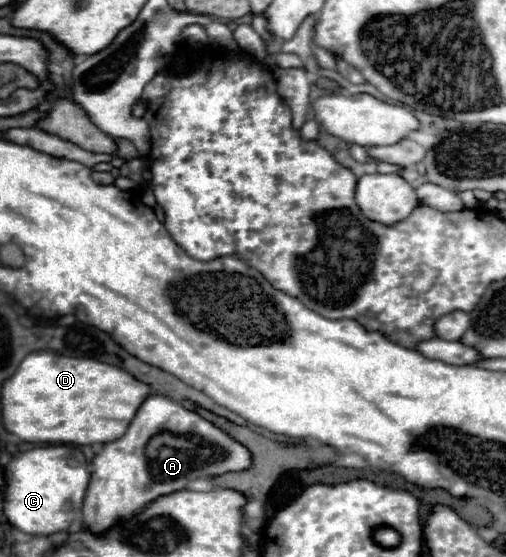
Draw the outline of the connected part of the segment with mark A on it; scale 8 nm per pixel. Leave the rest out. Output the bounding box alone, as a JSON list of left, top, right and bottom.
[83,392,251,534]

